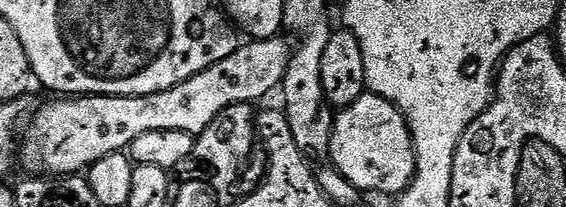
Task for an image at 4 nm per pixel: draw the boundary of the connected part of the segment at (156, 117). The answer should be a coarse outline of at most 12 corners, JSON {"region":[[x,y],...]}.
{"region":[[240,43],[164,92],[55,98],[24,173],[74,176],[149,130],[202,137],[278,89],[293,44]]}

